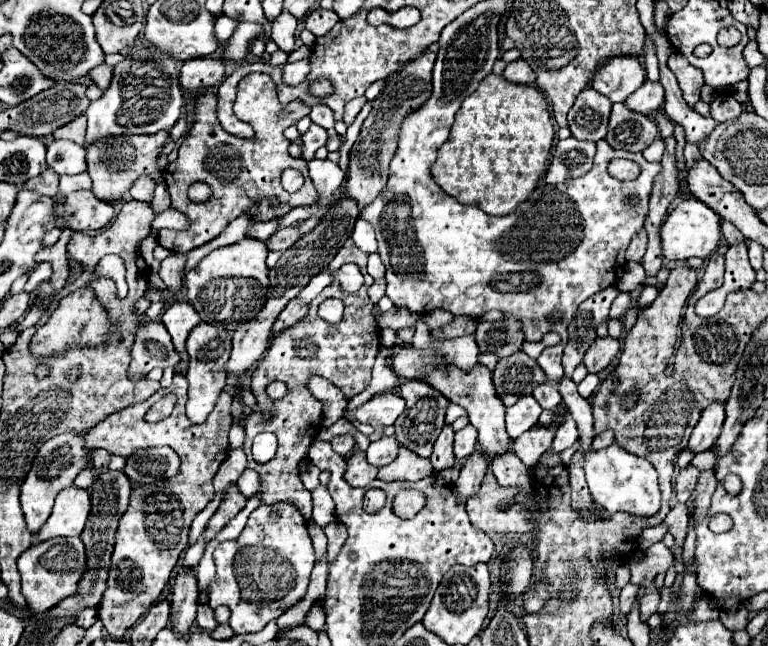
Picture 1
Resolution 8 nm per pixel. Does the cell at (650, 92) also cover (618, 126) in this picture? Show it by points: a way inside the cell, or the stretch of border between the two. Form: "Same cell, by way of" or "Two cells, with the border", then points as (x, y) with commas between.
Two cells, with the border (624, 103), (631, 111), (636, 111), (637, 113), (650, 117)

